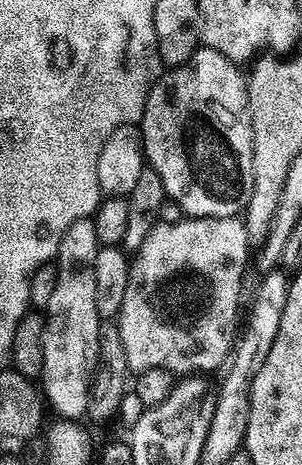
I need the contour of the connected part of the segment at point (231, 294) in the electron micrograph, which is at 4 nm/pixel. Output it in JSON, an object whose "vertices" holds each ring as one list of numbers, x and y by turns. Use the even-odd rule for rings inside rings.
{"vertices":[[232,215,219,219,183,217,179,223,154,224,130,259,128,290,116,316,131,372,159,367,175,373,210,373,206,371,214,371,227,362,232,340,240,331,238,302,242,299,242,274,246,271,249,243,245,222]]}

